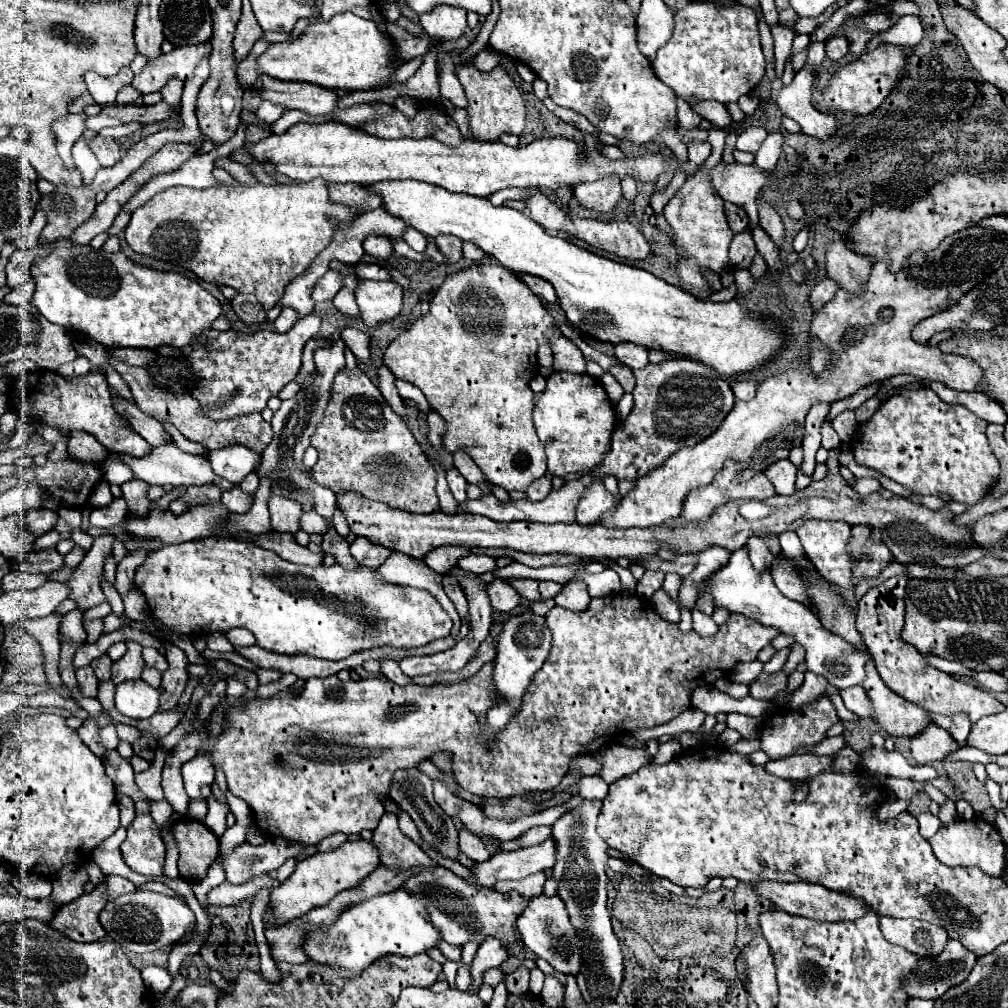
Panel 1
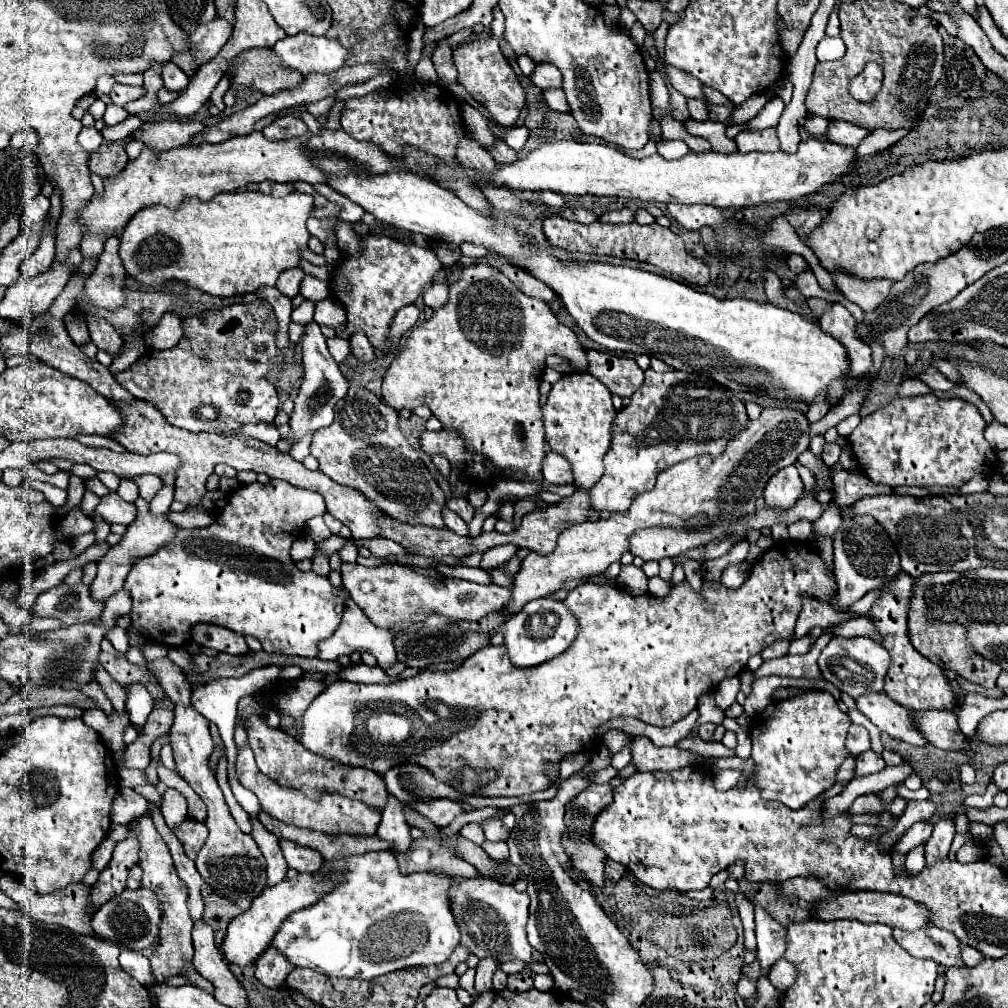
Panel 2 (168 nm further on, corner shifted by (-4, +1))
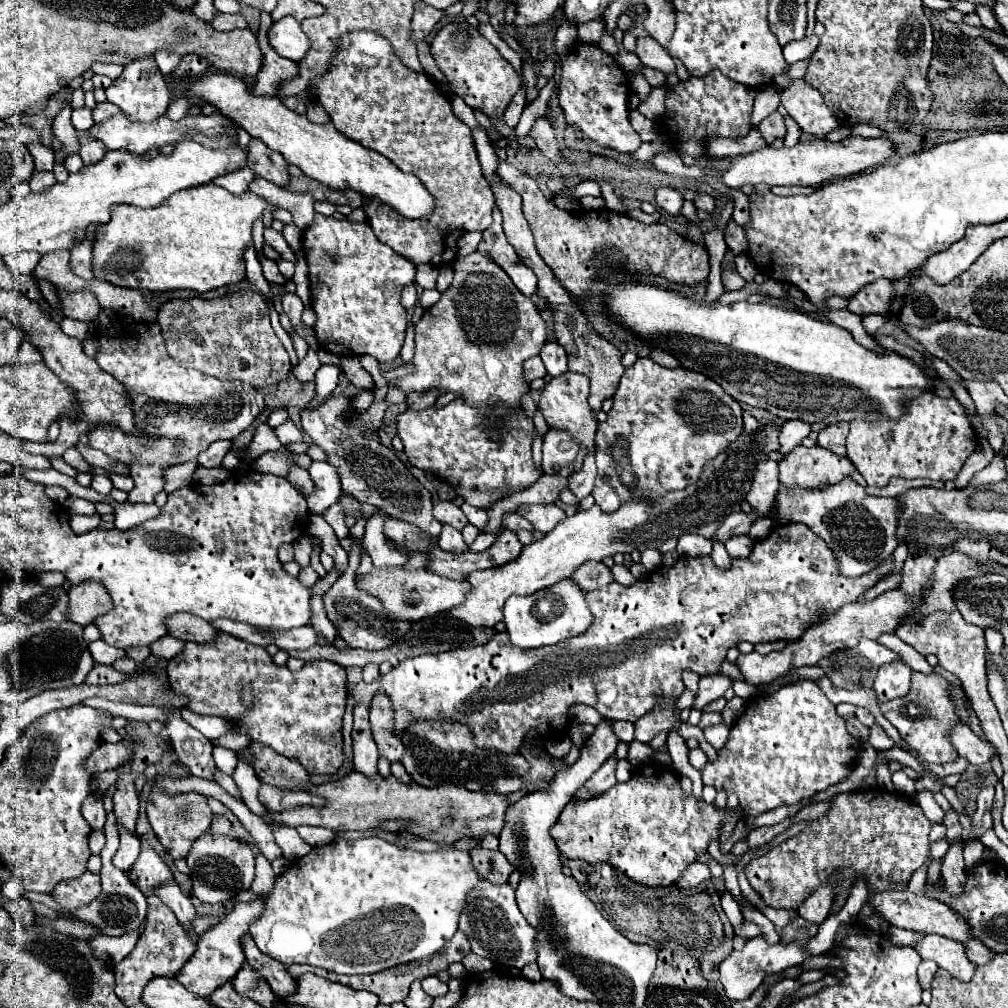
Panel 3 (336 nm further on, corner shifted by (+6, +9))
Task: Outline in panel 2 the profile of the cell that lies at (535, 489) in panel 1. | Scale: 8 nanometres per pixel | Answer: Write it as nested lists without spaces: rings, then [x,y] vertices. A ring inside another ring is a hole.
[[[546,453],[544,459],[544,479],[552,485],[566,485],[572,483],[572,469],[568,465],[568,461],[564,461],[558,453]]]

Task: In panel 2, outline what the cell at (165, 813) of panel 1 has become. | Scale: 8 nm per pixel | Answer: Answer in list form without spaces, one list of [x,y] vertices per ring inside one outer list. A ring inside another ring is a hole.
[[[152,784],[135,787],[134,790],[140,795],[142,795],[149,802],[157,804],[160,803],[162,800],[162,795]]]

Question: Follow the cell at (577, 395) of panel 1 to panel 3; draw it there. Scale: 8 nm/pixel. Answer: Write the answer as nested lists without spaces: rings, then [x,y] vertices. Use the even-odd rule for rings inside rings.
[[[564,373],[554,377],[550,383],[546,383],[542,395],[540,395],[540,411],[548,423],[548,427],[554,429],[566,429],[572,433],[572,437],[586,447],[586,451],[594,449],[594,433],[596,433],[596,423],[592,417],[592,411],[588,407],[588,391],[590,391],[590,381],[586,379],[586,375],[580,373]]]

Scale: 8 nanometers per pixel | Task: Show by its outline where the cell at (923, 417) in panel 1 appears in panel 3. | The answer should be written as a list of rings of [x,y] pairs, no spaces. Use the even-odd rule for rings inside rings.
[[[924,393],[914,401],[910,401],[908,411],[900,421],[882,419],[876,423],[868,423],[862,419],[854,419],[850,423],[846,449],[848,449],[848,459],[856,463],[856,469],[866,479],[866,483],[870,487],[884,487],[892,477],[902,477],[902,479],[926,477],[932,481],[956,479],[958,471],[962,469],[964,461],[974,453],[976,445],[978,445],[978,437],[964,407],[956,399],[942,399],[934,393]]]

